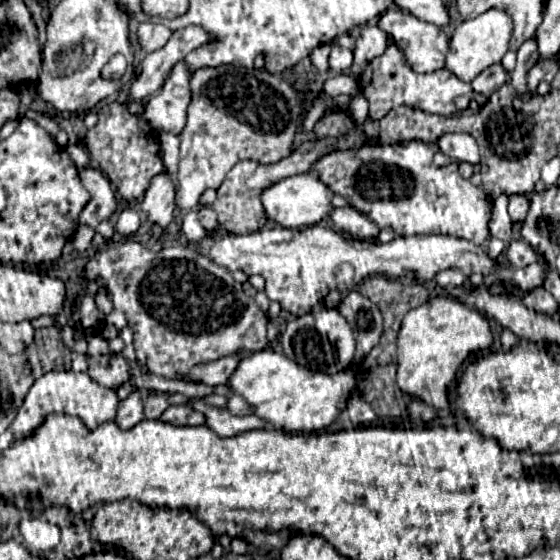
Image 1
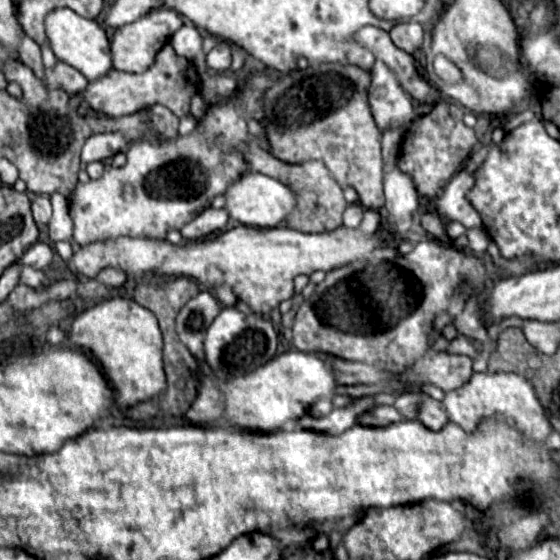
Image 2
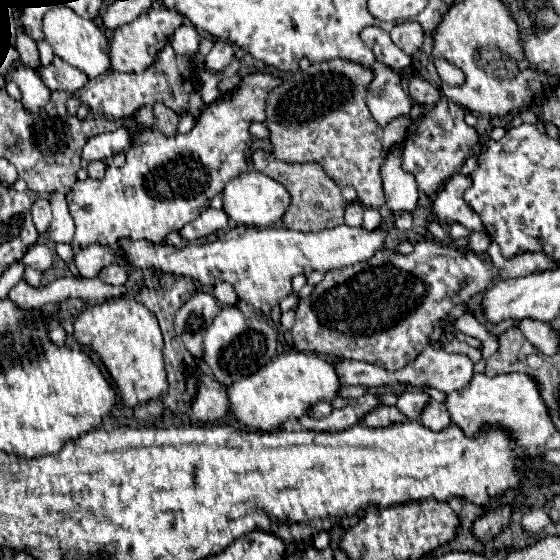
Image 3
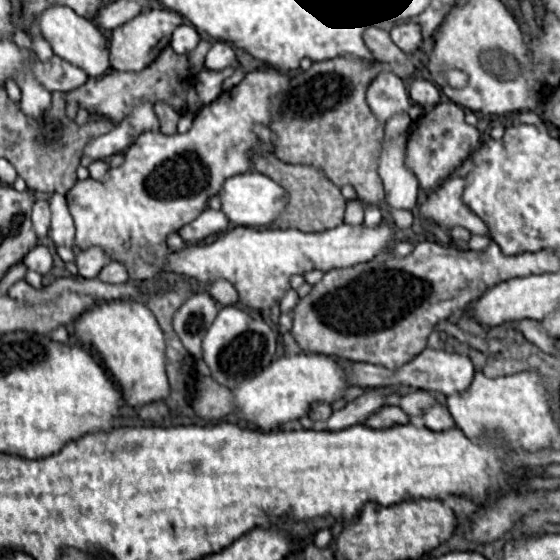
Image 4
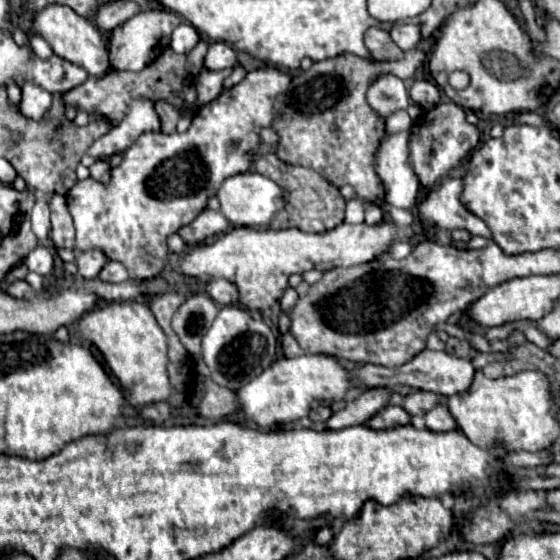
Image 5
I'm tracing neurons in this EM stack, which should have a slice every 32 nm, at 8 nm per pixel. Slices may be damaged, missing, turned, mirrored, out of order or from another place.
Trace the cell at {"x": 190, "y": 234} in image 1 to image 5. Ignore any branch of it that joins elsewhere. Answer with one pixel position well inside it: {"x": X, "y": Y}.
{"x": 375, "y": 214}

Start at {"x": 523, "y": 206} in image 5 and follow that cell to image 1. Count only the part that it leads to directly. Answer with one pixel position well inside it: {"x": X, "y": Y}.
{"x": 17, "y": 205}

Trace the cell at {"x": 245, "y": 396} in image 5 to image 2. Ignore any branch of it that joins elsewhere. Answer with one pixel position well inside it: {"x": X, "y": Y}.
{"x": 284, "y": 389}

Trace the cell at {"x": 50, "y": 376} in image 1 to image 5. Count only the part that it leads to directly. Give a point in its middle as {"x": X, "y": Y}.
{"x": 517, "y": 414}

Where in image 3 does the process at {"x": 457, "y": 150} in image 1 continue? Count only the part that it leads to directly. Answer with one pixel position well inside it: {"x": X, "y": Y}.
{"x": 100, "y": 148}

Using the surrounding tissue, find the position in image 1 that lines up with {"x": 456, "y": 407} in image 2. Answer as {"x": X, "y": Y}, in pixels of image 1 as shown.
{"x": 103, "y": 407}

